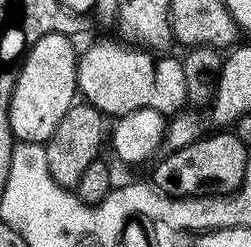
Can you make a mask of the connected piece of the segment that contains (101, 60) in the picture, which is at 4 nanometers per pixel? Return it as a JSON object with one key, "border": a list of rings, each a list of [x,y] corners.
{"border":[[[120,40],[115,41],[96,42],[79,55],[76,85],[83,101],[113,119],[123,118],[124,115],[138,112],[142,108],[150,108],[165,116],[178,114],[185,109],[188,93],[186,76],[182,72],[179,57],[160,58],[164,56],[144,48],[133,48]]]}

